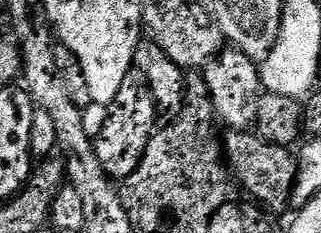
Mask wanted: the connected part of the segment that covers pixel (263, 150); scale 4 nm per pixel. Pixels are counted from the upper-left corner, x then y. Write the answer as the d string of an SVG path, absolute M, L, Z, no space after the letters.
M252 130L229 131L227 135L222 140L222 152L237 185L241 189L245 188L253 196L249 197L265 209L273 208L276 212L282 211L284 207L287 209L292 198L292 188L295 186L297 153L291 147L272 144Z

